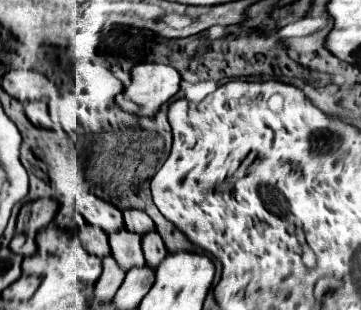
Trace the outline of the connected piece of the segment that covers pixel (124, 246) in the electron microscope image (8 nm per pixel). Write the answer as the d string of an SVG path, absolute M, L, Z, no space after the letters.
M126 228L108 234L110 238L110 248L112 248L112 256L118 260L118 264L122 266L122 270L130 270L130 266L142 266L146 264L144 254L142 254L142 246L140 246L140 234L128 232Z

